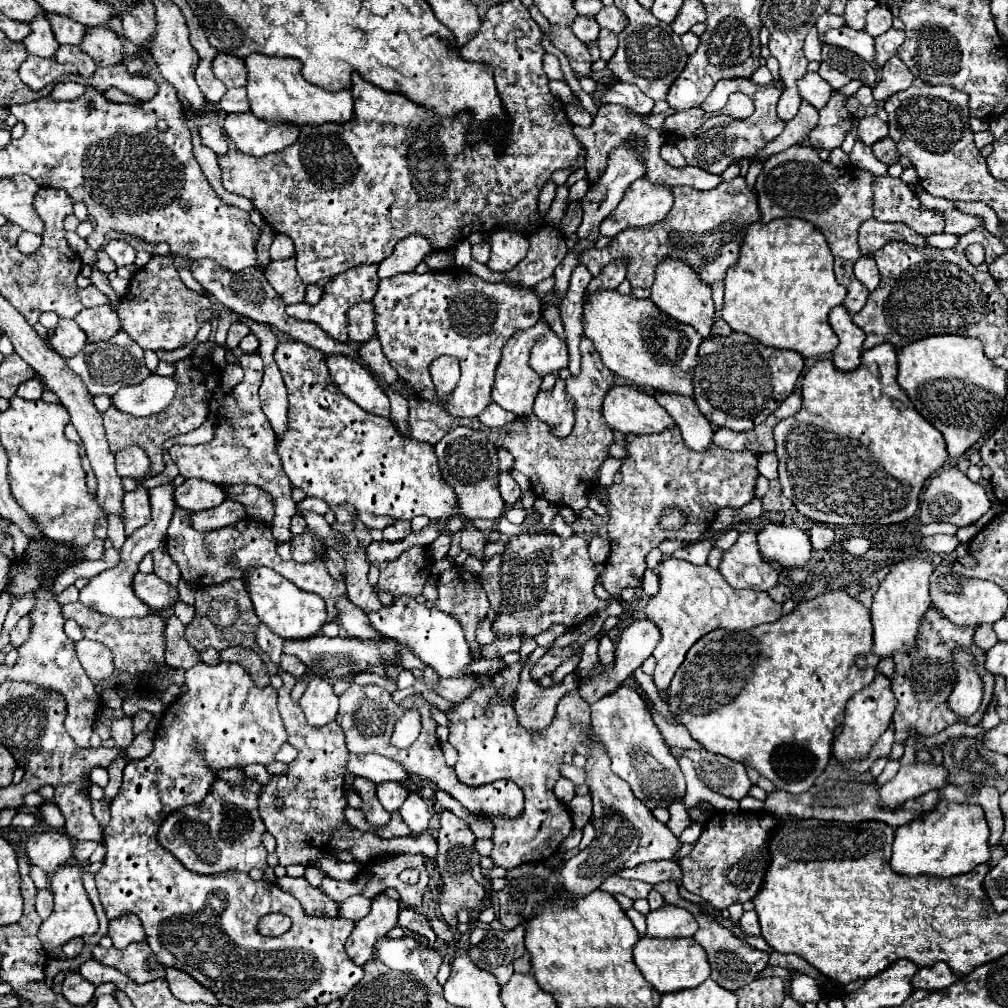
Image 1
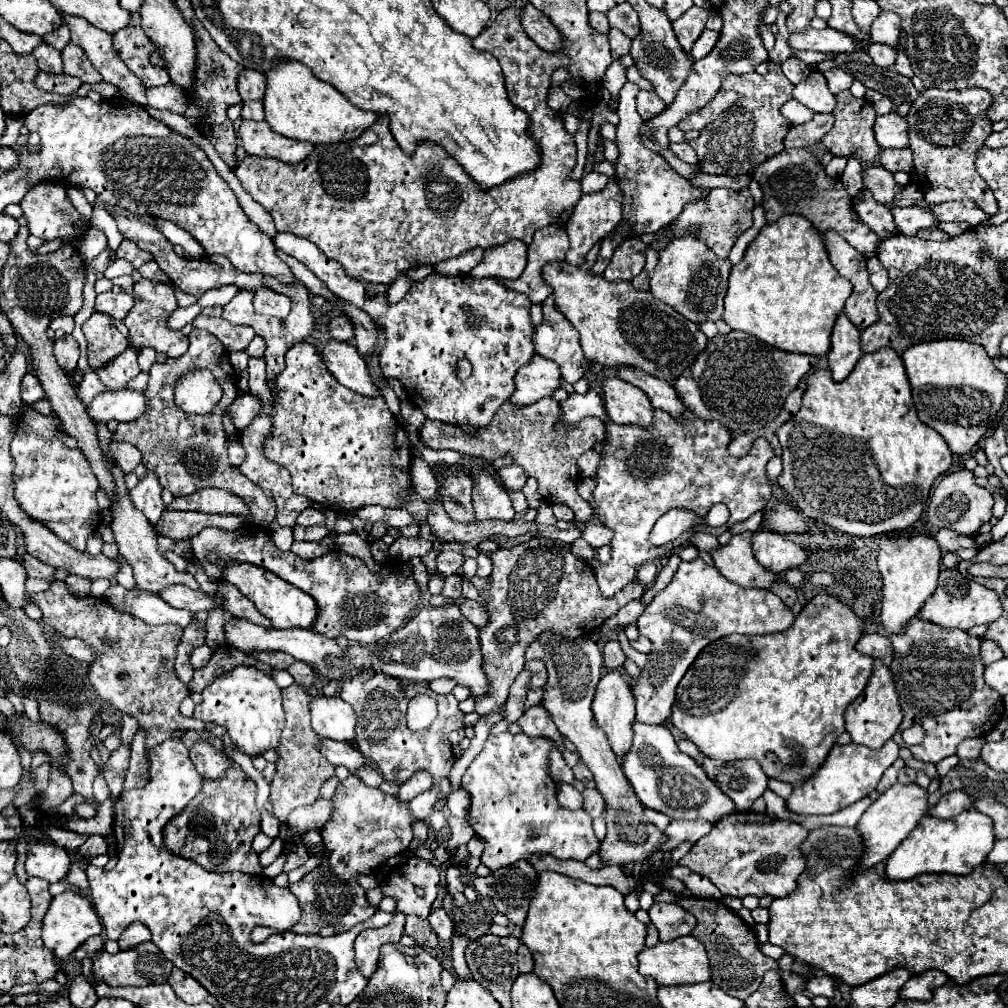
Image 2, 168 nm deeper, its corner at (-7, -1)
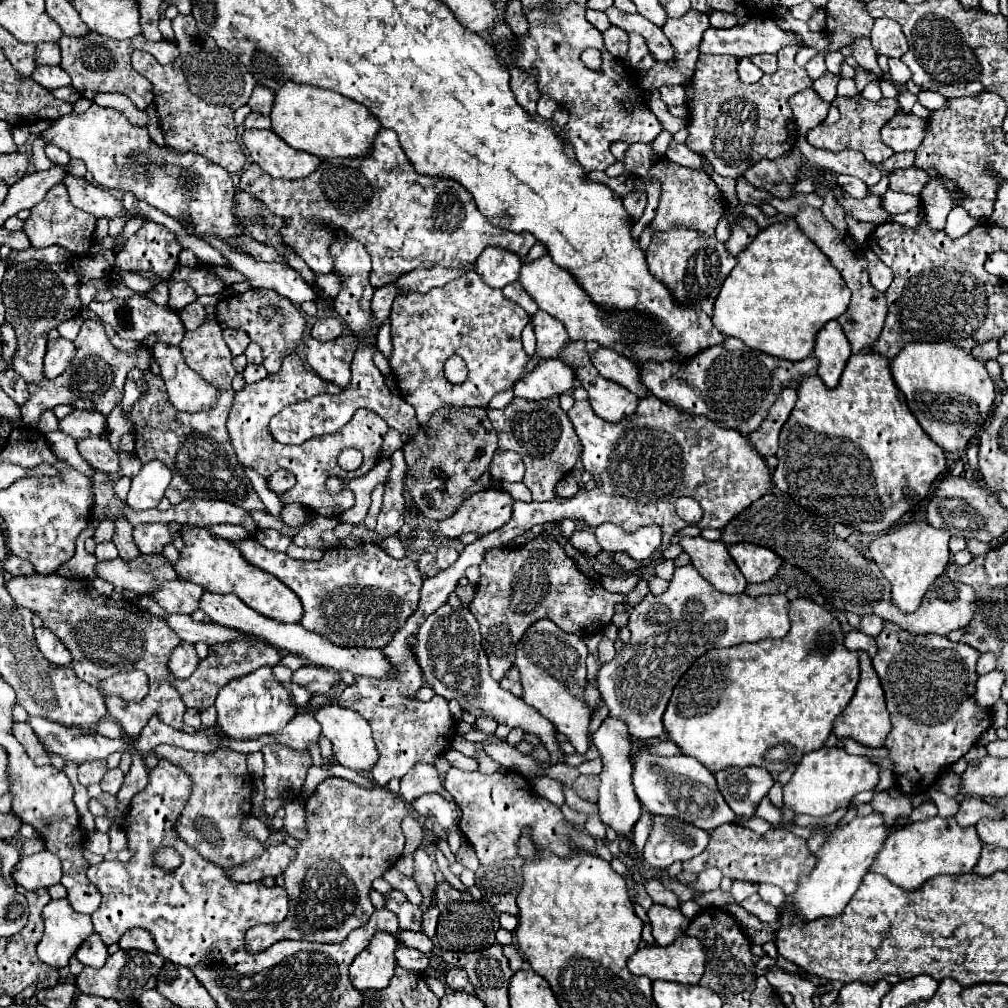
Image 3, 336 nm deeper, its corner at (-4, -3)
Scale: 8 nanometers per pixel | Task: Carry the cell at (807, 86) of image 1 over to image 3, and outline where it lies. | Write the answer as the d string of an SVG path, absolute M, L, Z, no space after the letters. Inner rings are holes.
M807 87L805 91L795 93L789 99L789 105L793 109L793 119L797 125L799 135L807 135L809 129L817 127L829 111L829 103L823 101L817 91L813 91L813 87Z

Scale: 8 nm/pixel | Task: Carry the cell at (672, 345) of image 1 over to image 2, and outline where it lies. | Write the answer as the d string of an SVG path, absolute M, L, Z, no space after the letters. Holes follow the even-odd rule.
M596 243L580 267L556 261L542 269L542 279L552 287L556 307L580 333L580 345L590 361L600 361L604 367L612 369L632 365L672 383L706 347L706 335L696 323L688 321L648 291L636 291L630 281L612 283L594 275L590 269L596 263L598 251L600 247Z

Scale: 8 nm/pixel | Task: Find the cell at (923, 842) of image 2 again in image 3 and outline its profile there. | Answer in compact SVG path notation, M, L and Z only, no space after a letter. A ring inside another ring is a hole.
M933 817L895 829L873 861L871 871L885 875L897 887L913 891L935 875L971 873L981 857L981 847L983 845L975 827L959 827L955 819Z

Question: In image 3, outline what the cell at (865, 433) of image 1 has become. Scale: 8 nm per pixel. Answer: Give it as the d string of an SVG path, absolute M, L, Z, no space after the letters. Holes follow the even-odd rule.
M851 355L835 389L825 387L821 377L813 375L801 383L797 397L795 409L779 435L779 465L773 471L773 485L813 515L827 517L861 533L885 533L927 495L931 483L947 469L943 449L921 431L907 407L905 395L893 383L889 359L883 355ZM845 481L853 481L853 489Z

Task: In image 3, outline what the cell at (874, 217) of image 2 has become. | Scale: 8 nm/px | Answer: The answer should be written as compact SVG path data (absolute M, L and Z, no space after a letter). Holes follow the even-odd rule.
M837 175L837 185L843 187L855 199L865 199L869 195L869 187L861 183L861 179L853 179L849 175Z

